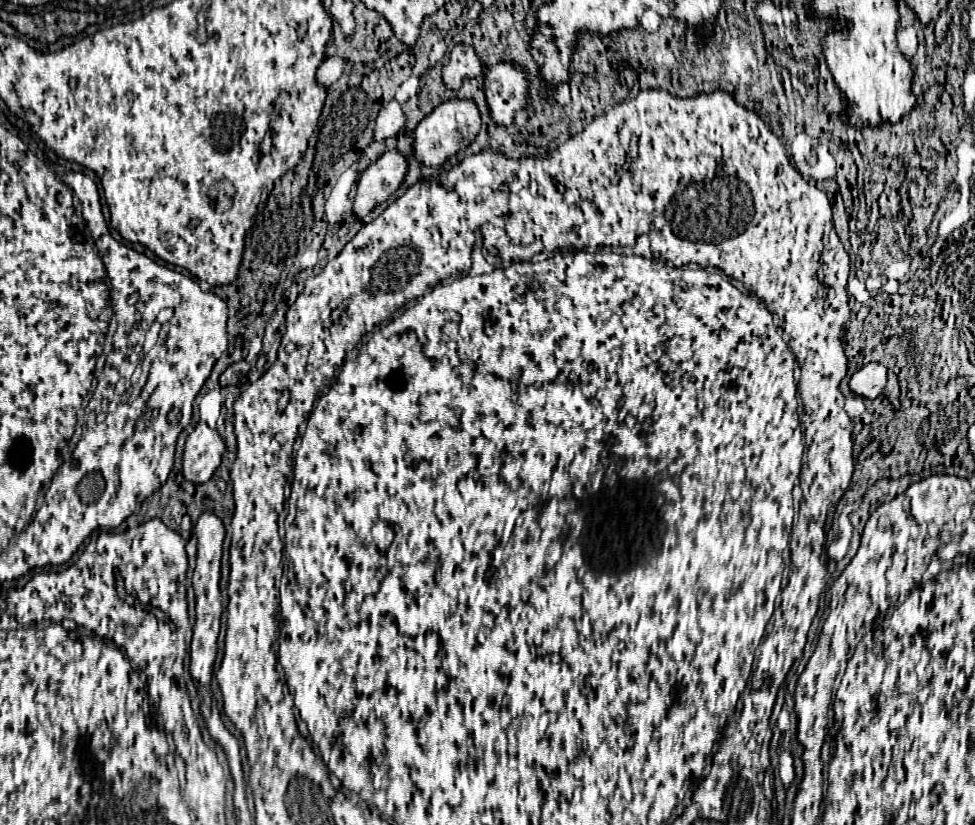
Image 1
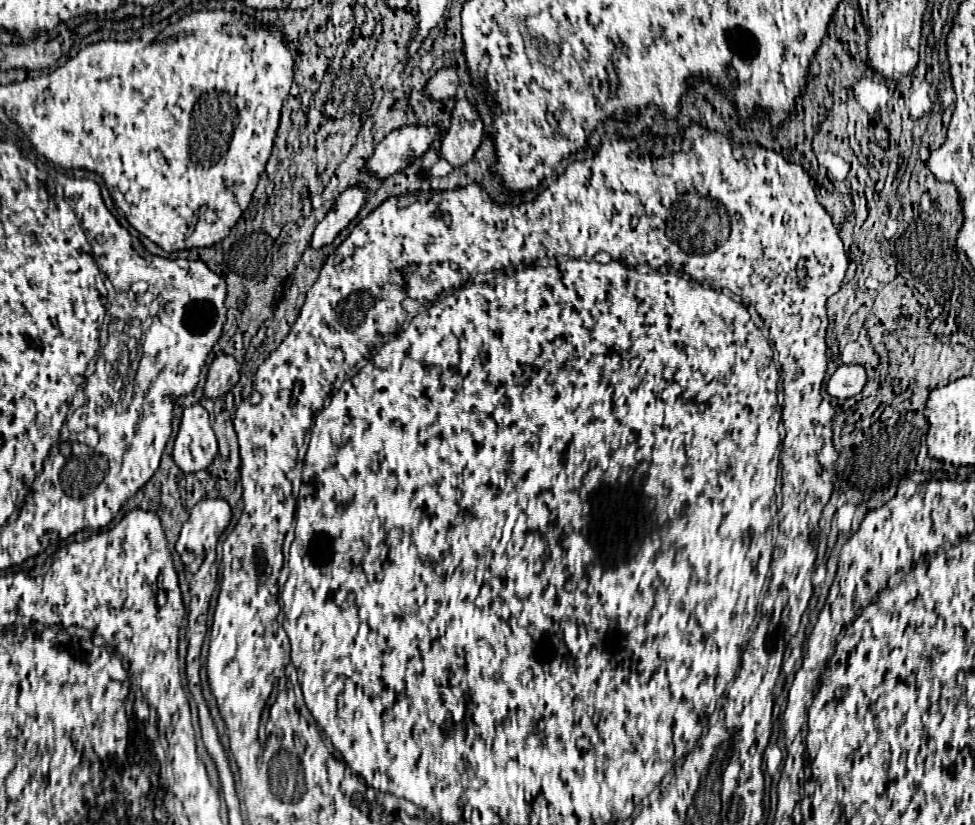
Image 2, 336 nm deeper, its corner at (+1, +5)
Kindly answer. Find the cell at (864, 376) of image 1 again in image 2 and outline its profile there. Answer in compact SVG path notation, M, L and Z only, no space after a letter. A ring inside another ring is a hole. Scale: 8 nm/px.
M841 365L829 377L827 393L837 399L847 399L847 397L861 393L865 383L867 383L867 377L865 377L865 369L861 365Z

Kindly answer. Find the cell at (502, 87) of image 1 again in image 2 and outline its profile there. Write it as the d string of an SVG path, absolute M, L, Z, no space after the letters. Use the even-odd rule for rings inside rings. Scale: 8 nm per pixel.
M459 97L451 113L451 127L441 139L439 157L445 159L451 167L461 167L473 159L473 153L483 139L483 121L477 115L475 107Z

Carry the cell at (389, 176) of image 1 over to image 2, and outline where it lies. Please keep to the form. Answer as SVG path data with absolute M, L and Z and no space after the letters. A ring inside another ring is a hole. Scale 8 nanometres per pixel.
M351 187L351 189L343 191L337 197L331 211L325 215L325 219L315 227L313 237L311 237L311 247L321 249L325 245L333 243L333 239L357 217L365 199L367 197L361 187Z

